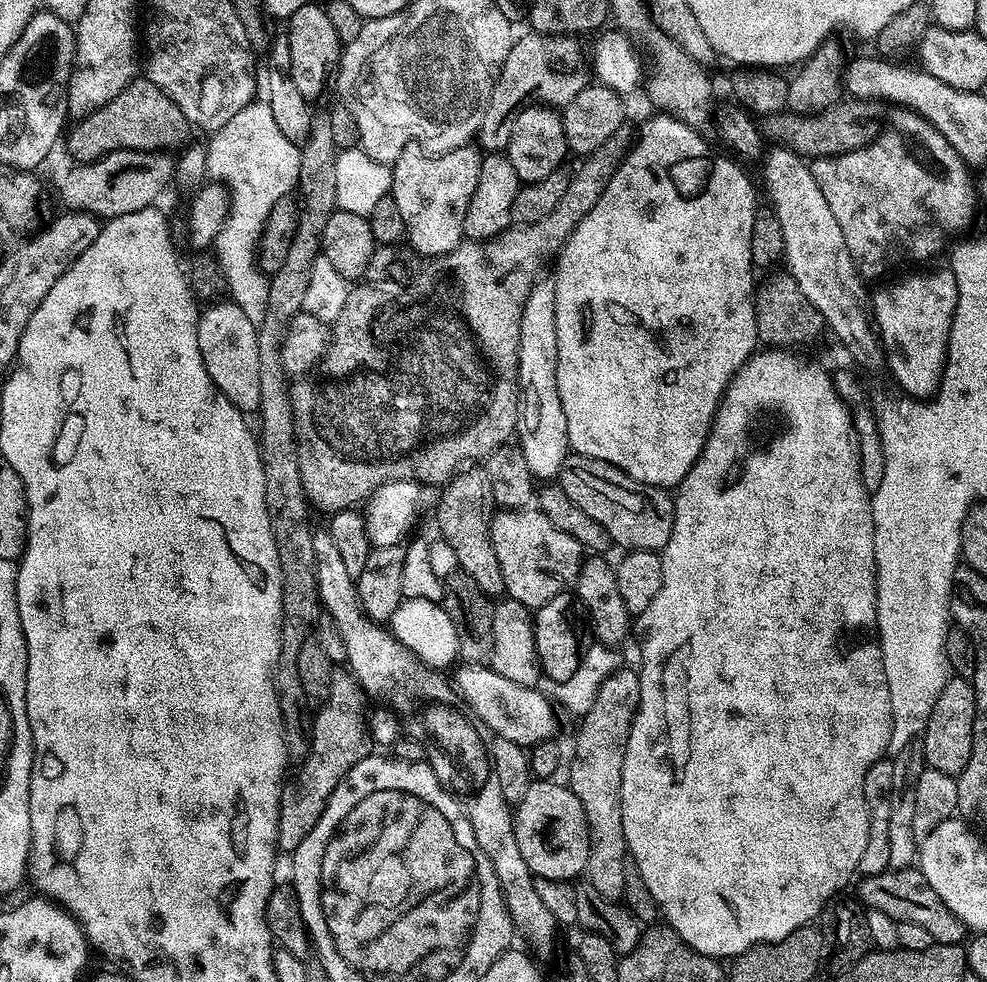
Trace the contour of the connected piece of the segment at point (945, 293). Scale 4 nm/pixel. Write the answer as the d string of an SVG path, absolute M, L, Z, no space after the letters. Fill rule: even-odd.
M944 266L937 272L912 272L901 280L884 284L870 296L870 315L878 333L883 363L888 363L894 379L900 383L899 391L912 398L933 396L940 385L946 362L950 326L956 309L956 283L951 267Z

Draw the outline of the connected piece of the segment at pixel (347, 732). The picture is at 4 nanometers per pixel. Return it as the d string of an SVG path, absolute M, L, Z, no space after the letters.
M336 670L332 674L332 685L327 700L319 705L320 713L313 715L310 720L310 739L308 741L308 755L299 761L300 769L296 777L289 779L280 789L280 809L278 810L278 834L276 842L281 853L291 854L296 851L302 842L306 842L306 834L318 826L318 818L322 818L322 810L326 810L326 802L330 794L346 778L346 774L355 764L369 755L370 732L366 724L362 722L360 714L362 710L363 689L356 681L356 677L348 670Z

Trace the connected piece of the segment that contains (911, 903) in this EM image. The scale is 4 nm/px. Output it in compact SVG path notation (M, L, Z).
M919 867L897 868L878 874L865 876L859 881L860 893L858 899L865 909L877 908L882 914L890 914L890 918L897 922L909 920L917 926L922 926L932 935L933 941L938 944L964 944L970 929L964 924L942 898L934 891L934 886L926 882Z

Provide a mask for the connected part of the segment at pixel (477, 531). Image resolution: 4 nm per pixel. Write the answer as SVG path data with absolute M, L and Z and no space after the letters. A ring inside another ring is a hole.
M472 466L457 472L448 481L434 508L436 528L456 559L455 567L470 574L470 578L478 582L478 590L485 592L489 598L505 595L502 566L498 566L498 554L494 554L492 541L492 518L497 511L494 486L490 486L490 474L484 466Z

